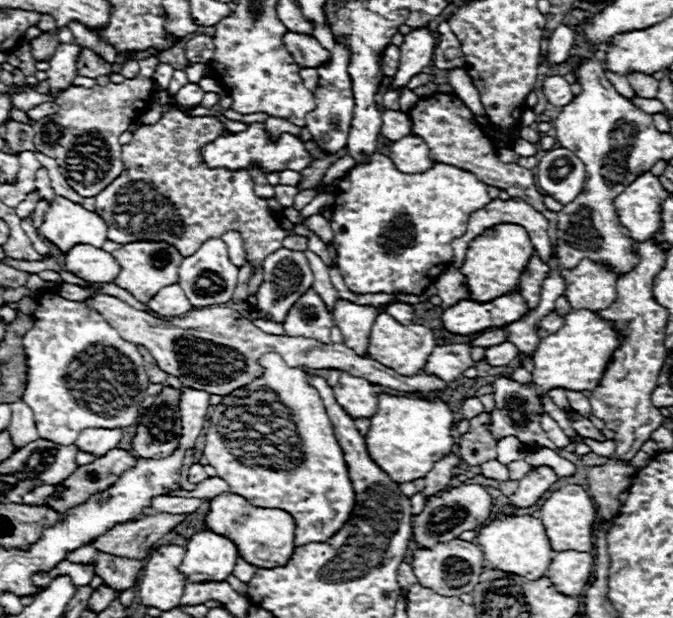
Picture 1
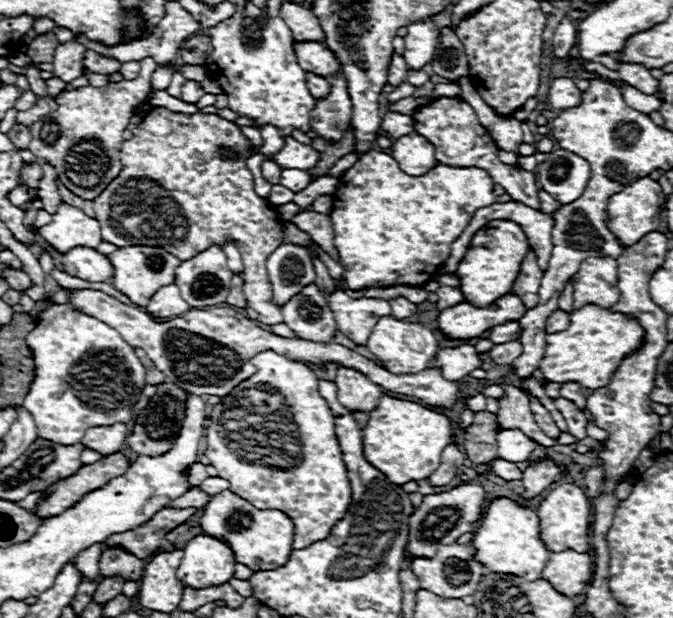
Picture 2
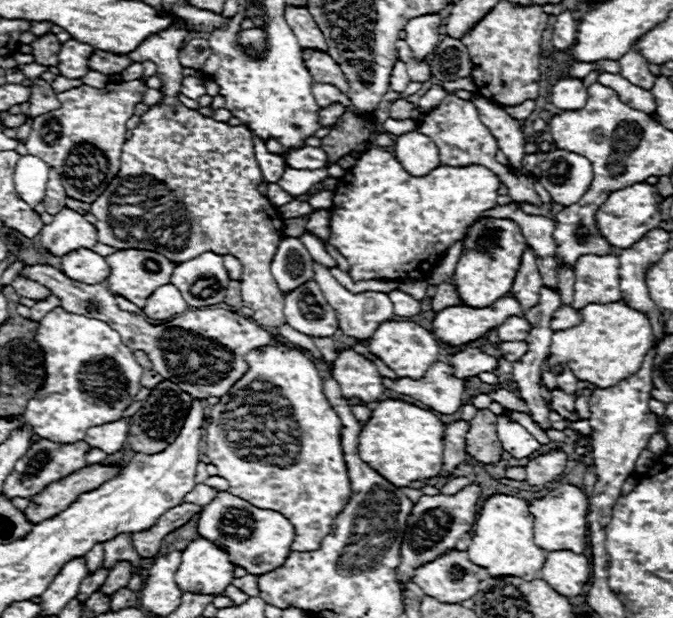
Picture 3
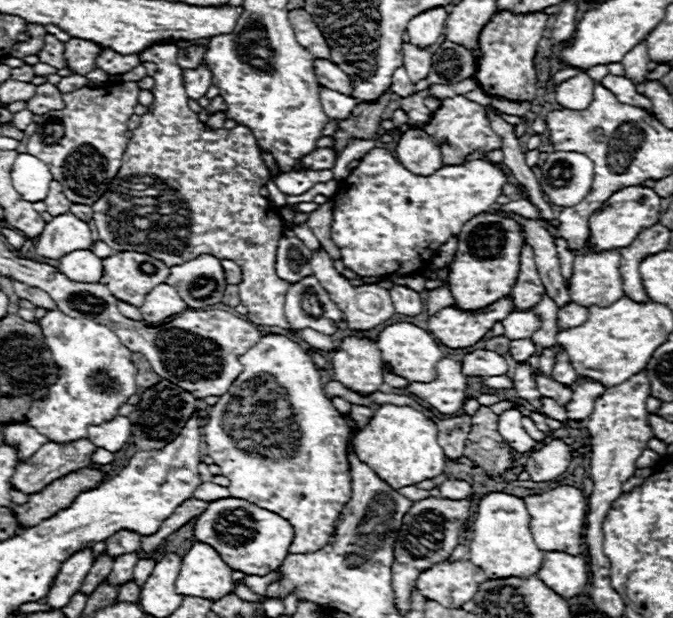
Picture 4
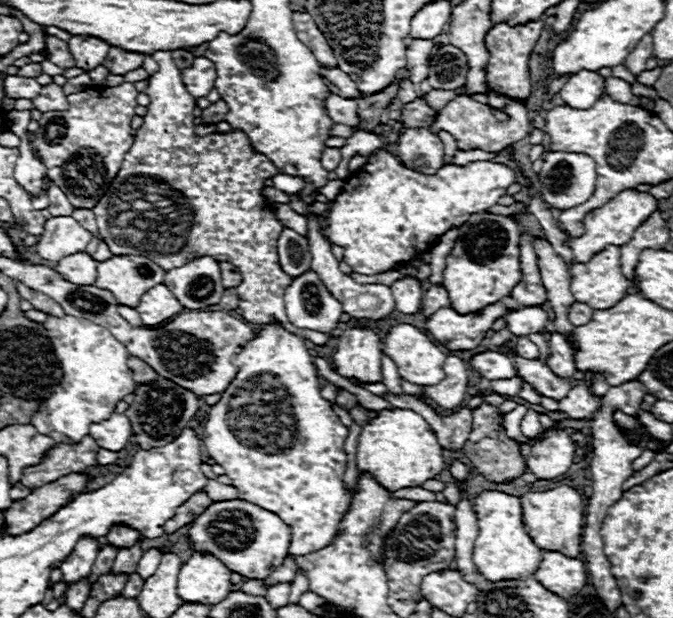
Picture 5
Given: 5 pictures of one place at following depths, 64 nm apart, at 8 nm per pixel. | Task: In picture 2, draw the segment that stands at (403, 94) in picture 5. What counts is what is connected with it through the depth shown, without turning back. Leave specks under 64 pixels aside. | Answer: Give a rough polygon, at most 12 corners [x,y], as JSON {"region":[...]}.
{"region":[[392,54],[388,82],[398,86],[406,80],[406,64]]}

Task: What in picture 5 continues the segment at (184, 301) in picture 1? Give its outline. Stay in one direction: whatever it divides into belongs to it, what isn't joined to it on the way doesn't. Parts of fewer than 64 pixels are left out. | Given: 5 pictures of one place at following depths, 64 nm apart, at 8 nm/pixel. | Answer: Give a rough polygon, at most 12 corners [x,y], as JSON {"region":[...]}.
{"region":[[164,284],[142,296],[136,310],[156,326],[184,308]]}

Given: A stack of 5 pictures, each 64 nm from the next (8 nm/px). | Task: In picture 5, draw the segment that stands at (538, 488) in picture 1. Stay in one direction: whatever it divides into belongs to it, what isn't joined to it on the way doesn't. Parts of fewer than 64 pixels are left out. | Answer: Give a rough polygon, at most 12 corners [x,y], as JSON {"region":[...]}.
{"region":[[560,428],[530,442],[526,466],[550,480],[572,466],[574,442]]}

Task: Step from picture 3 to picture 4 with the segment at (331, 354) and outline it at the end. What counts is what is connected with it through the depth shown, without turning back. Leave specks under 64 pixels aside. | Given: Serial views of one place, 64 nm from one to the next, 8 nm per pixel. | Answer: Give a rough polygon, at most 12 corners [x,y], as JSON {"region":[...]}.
{"region":[[310,328],[296,332],[317,349],[330,352],[335,346],[330,336]]}

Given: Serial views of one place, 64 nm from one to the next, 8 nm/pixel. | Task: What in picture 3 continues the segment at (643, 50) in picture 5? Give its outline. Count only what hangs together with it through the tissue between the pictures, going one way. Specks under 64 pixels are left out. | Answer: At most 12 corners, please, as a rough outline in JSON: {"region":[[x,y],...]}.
{"region":[[634,50],[620,60],[620,76],[650,90],[656,76]]}

